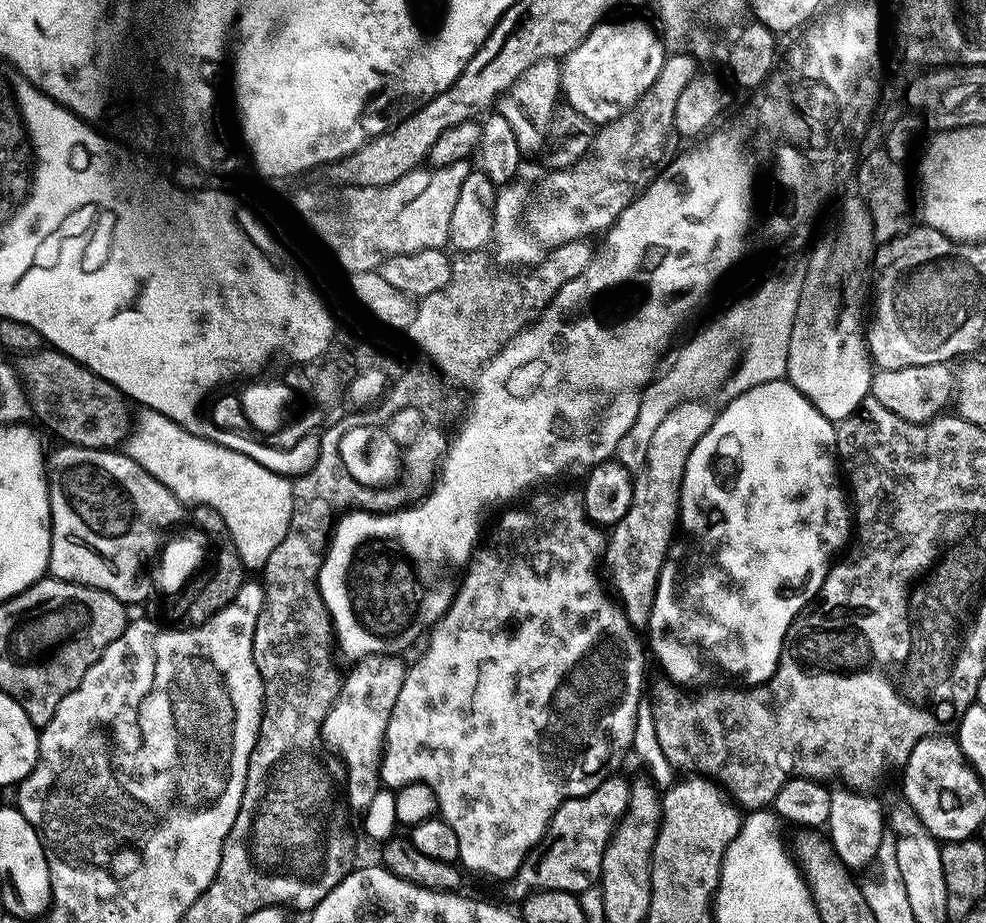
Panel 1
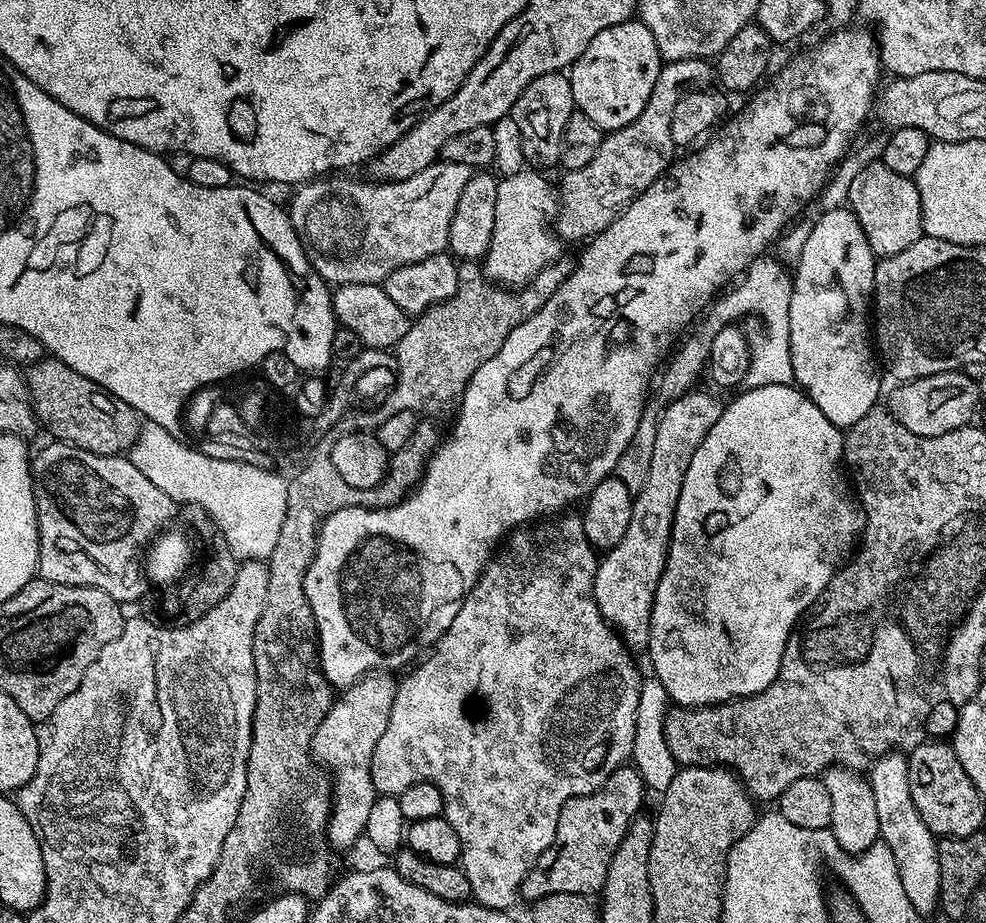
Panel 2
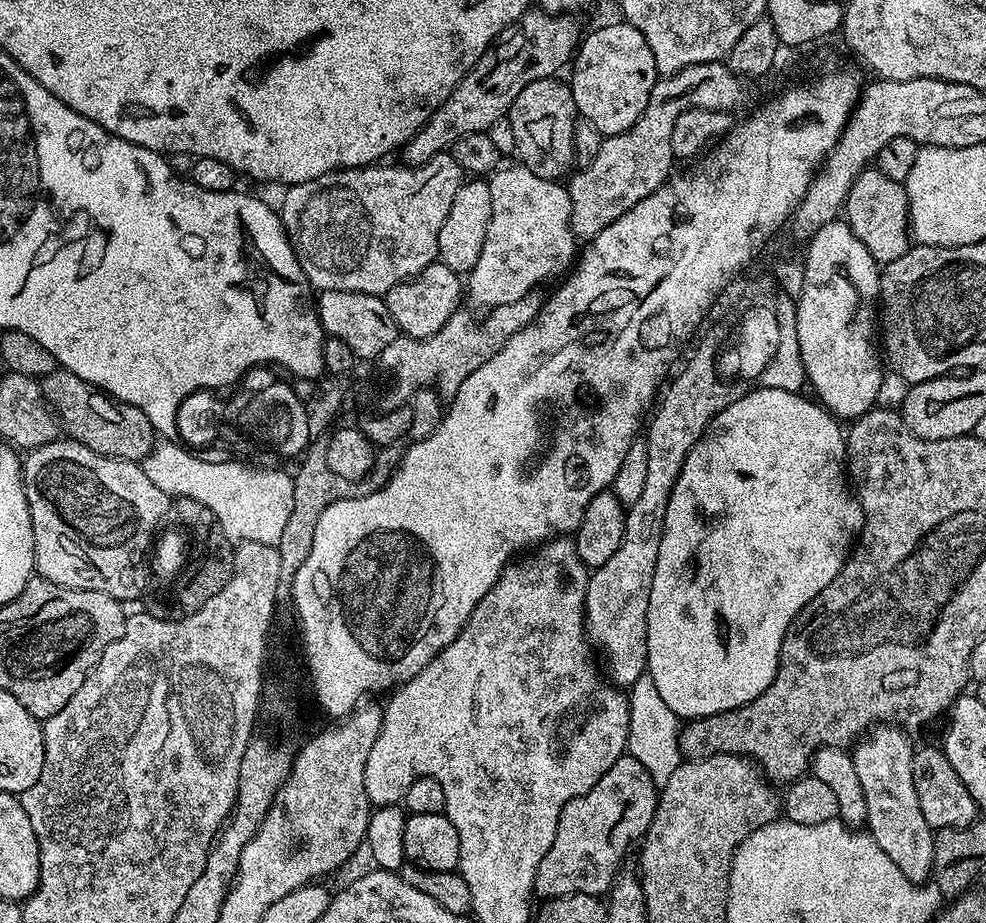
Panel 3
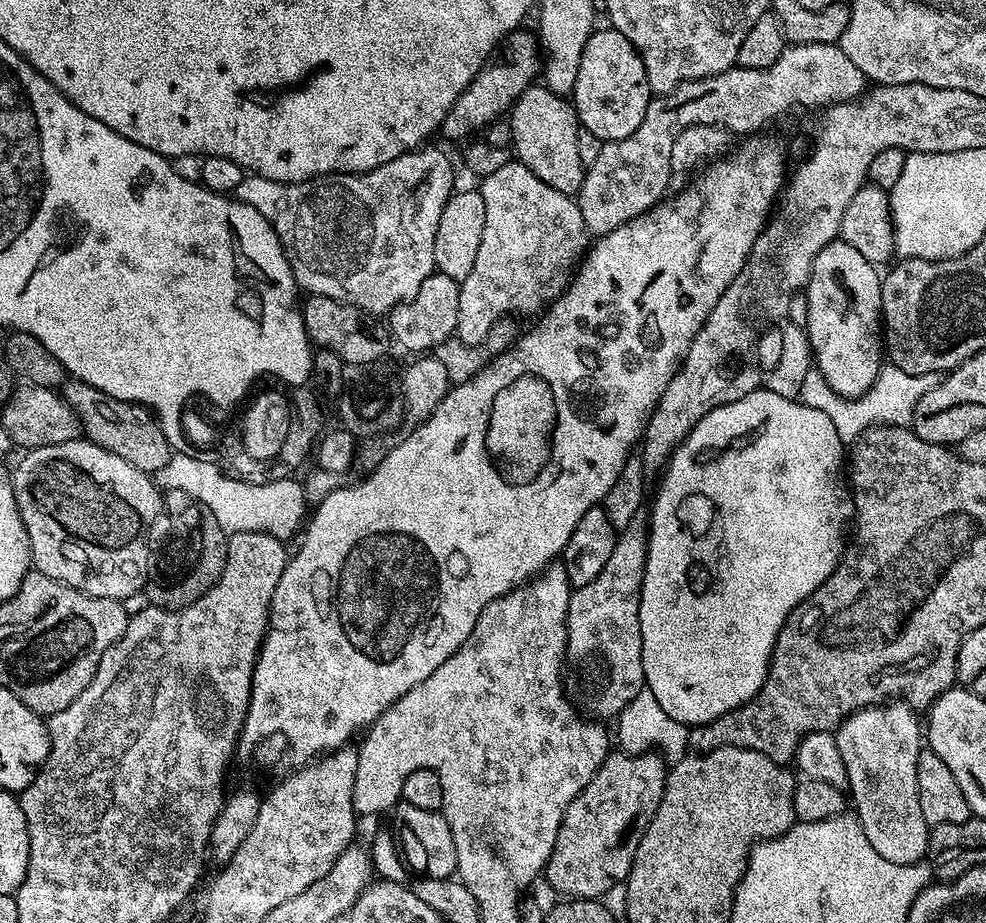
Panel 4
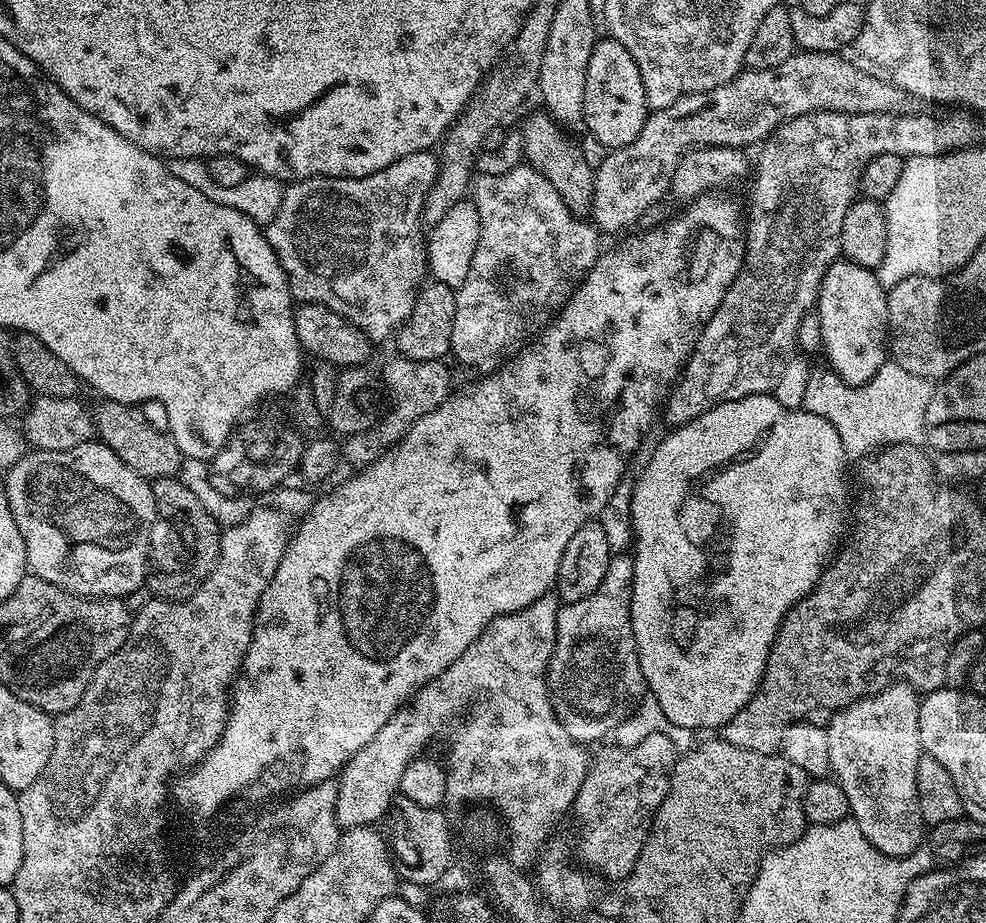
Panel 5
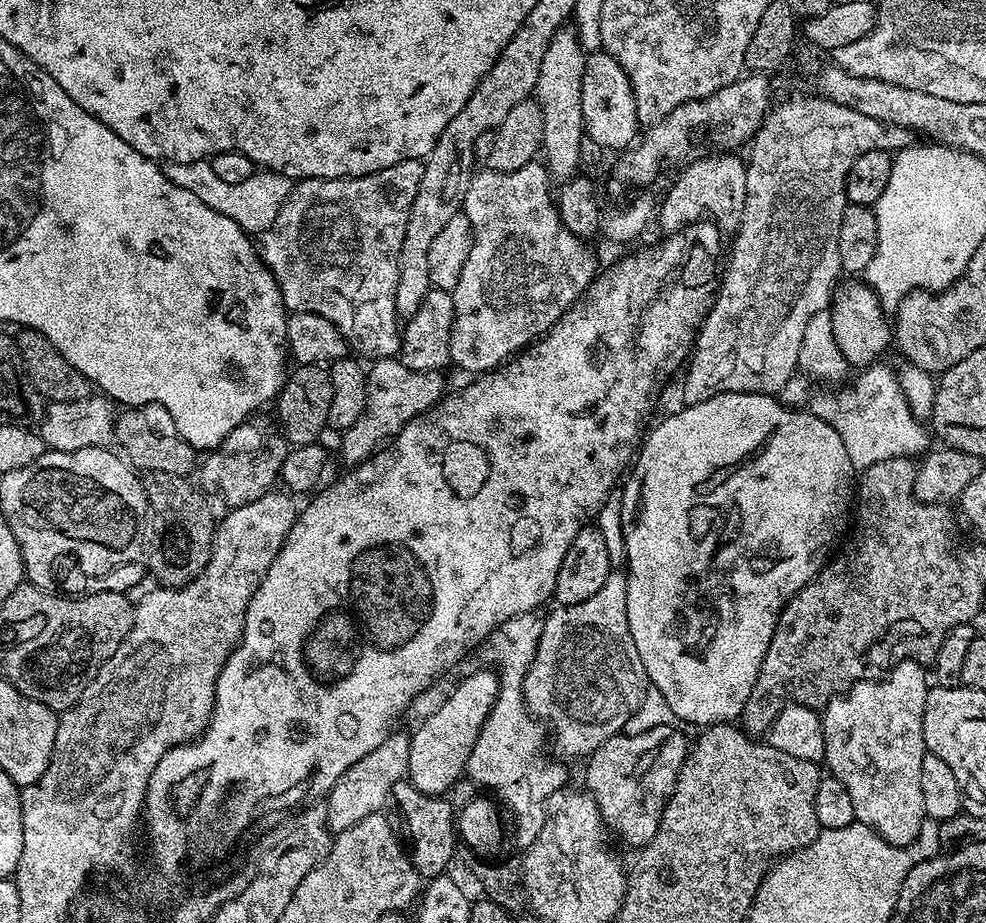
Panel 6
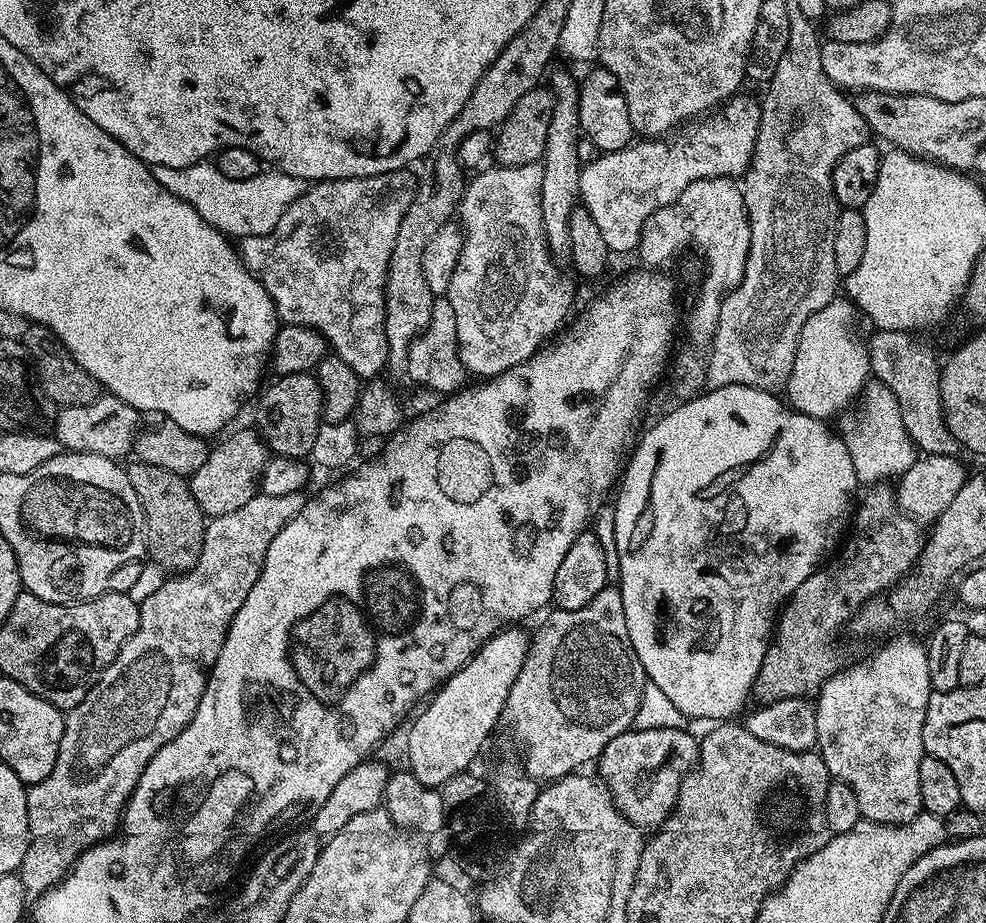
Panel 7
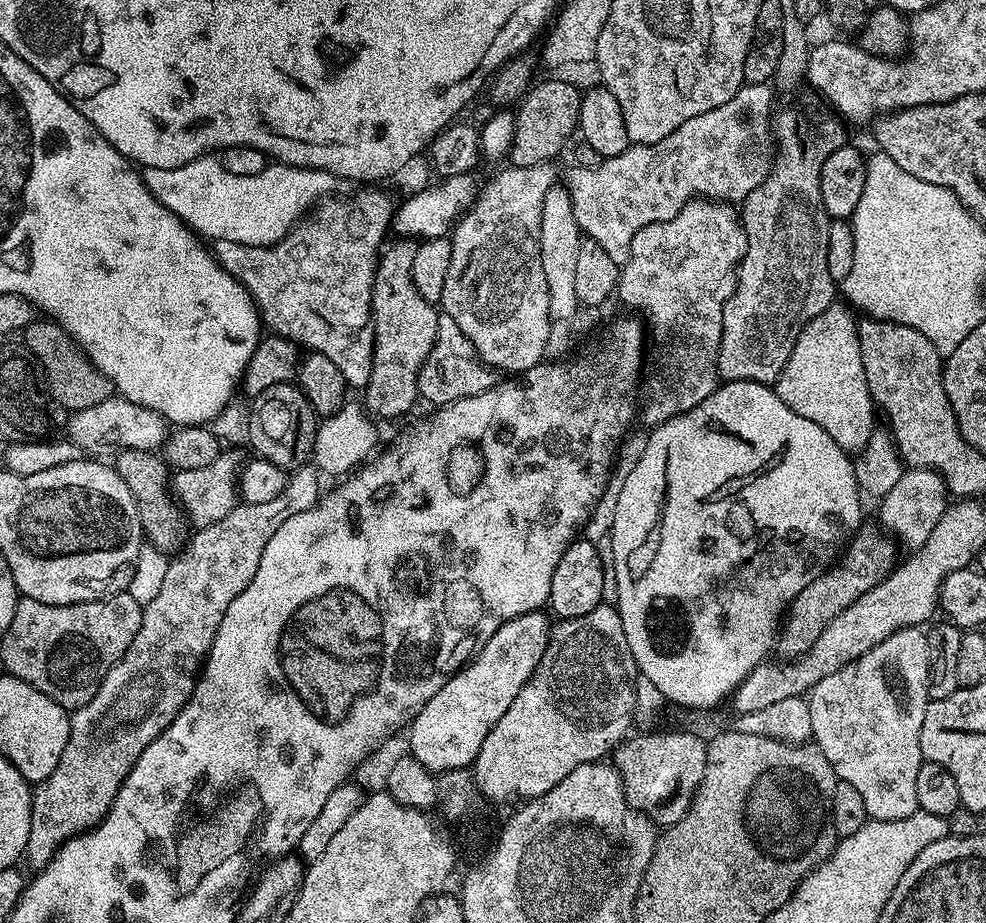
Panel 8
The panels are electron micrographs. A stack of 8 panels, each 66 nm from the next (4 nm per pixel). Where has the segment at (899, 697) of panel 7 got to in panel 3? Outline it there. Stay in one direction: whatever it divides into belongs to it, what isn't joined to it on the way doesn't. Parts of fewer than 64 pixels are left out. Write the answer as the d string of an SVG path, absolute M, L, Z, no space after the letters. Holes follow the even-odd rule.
M877 726L855 745L852 761L864 791L862 807L868 815L867 831L906 878L924 882L932 874L934 829L922 818L922 806L918 806L912 773L914 744L908 740L911 740L909 733L903 728Z

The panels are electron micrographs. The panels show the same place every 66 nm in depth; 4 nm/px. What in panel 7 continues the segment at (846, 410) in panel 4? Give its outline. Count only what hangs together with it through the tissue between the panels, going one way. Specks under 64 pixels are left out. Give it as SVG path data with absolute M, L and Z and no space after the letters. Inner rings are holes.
M877 380L869 381L859 400L858 414L849 424L844 441L850 460L854 465L857 483L871 486L897 479L915 464L918 452L902 425L901 411L897 399L885 384Z

